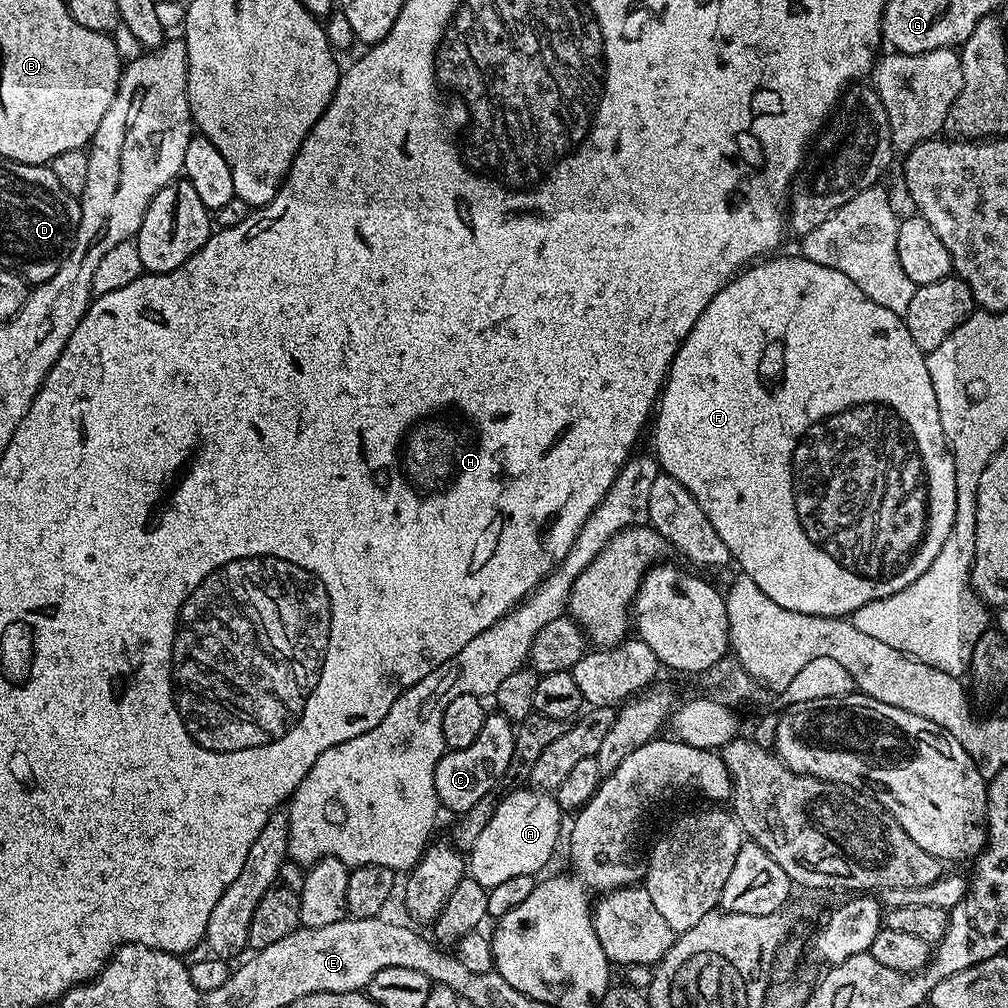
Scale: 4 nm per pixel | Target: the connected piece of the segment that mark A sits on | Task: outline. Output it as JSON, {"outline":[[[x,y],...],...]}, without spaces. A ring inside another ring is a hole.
{"outline":[[[526,786],[520,787],[510,794],[504,794],[500,804],[495,808],[494,816],[482,830],[481,837],[474,844],[468,853],[468,872],[471,879],[476,880],[484,888],[493,888],[501,882],[506,882],[515,875],[533,876],[551,860],[560,836],[560,824],[564,819],[563,813],[557,805],[555,797],[540,789],[533,789]]]}

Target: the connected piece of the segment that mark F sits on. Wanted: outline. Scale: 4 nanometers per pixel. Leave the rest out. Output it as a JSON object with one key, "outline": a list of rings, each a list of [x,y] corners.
{"outline":[[[793,254],[793,256],[780,256],[775,258],[764,258],[759,262],[743,269],[740,275],[735,276],[726,286],[722,286],[719,296],[710,298],[706,310],[698,318],[696,328],[690,330],[687,338],[680,343],[680,351],[672,359],[672,367],[669,368],[662,389],[662,399],[654,409],[654,424],[656,420],[656,449],[654,455],[662,465],[663,471],[672,475],[676,480],[682,482],[690,490],[690,494],[696,496],[698,506],[702,506],[702,514],[710,518],[710,526],[718,530],[722,542],[726,542],[726,550],[733,561],[740,563],[739,571],[743,575],[754,578],[758,590],[770,598],[770,602],[778,602],[786,610],[794,610],[798,614],[814,614],[815,616],[839,616],[841,618],[851,617],[866,602],[874,602],[878,598],[886,598],[890,594],[896,594],[914,578],[918,578],[926,572],[930,562],[938,556],[938,550],[942,548],[942,542],[946,540],[953,525],[954,510],[956,509],[956,471],[952,454],[948,450],[948,443],[942,430],[942,418],[938,418],[938,398],[934,398],[934,382],[930,382],[930,370],[928,369],[928,357],[921,348],[914,343],[904,331],[904,317],[894,314],[894,310],[886,310],[886,306],[878,306],[878,302],[870,302],[846,278],[844,274],[838,274],[838,270],[830,270],[830,266],[818,266],[818,262],[810,262],[806,257]]]}

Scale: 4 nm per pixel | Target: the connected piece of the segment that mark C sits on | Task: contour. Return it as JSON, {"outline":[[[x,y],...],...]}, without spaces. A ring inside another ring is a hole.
{"outline":[[[489,714],[482,722],[478,738],[462,750],[445,751],[443,758],[434,770],[434,788],[436,796],[445,809],[463,814],[487,794],[493,791],[500,779],[508,776],[508,767],[514,758],[514,738],[516,728],[513,721],[499,714]]]}

